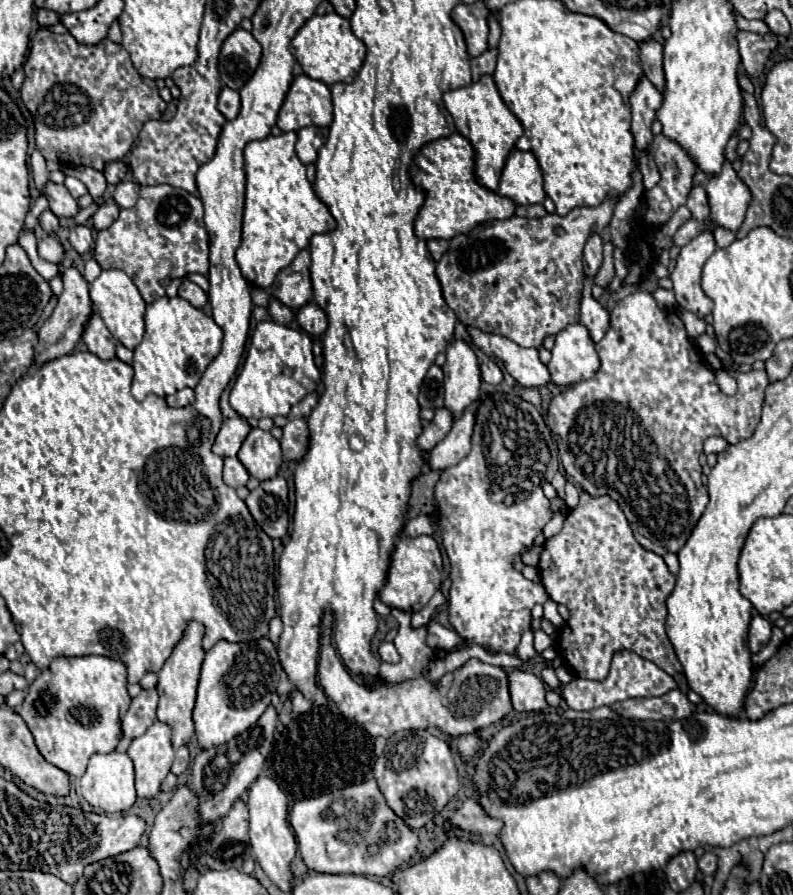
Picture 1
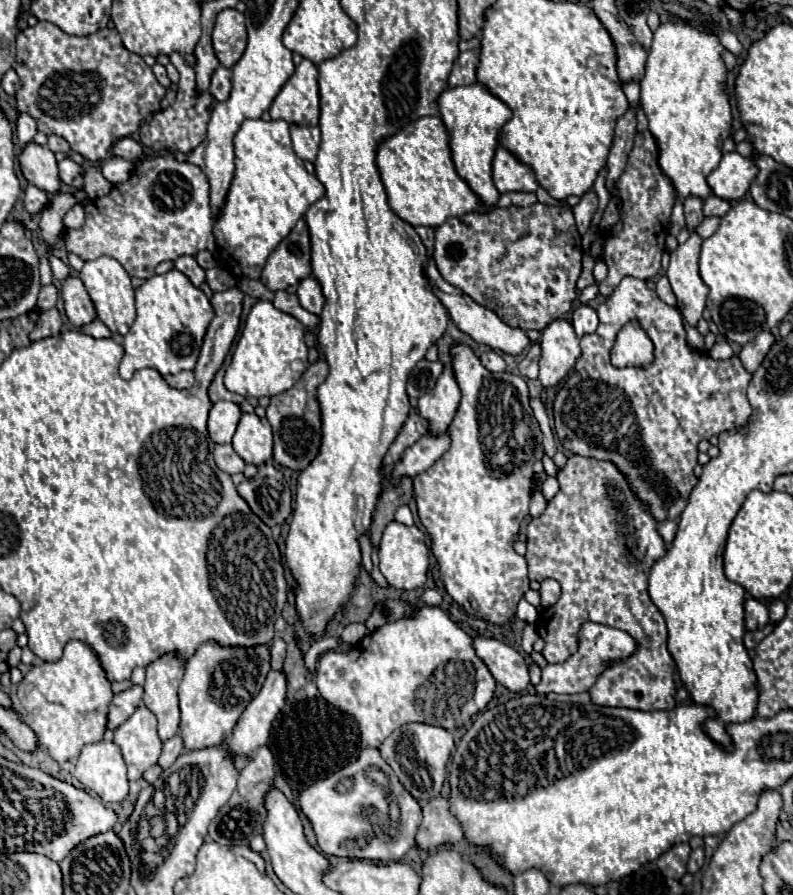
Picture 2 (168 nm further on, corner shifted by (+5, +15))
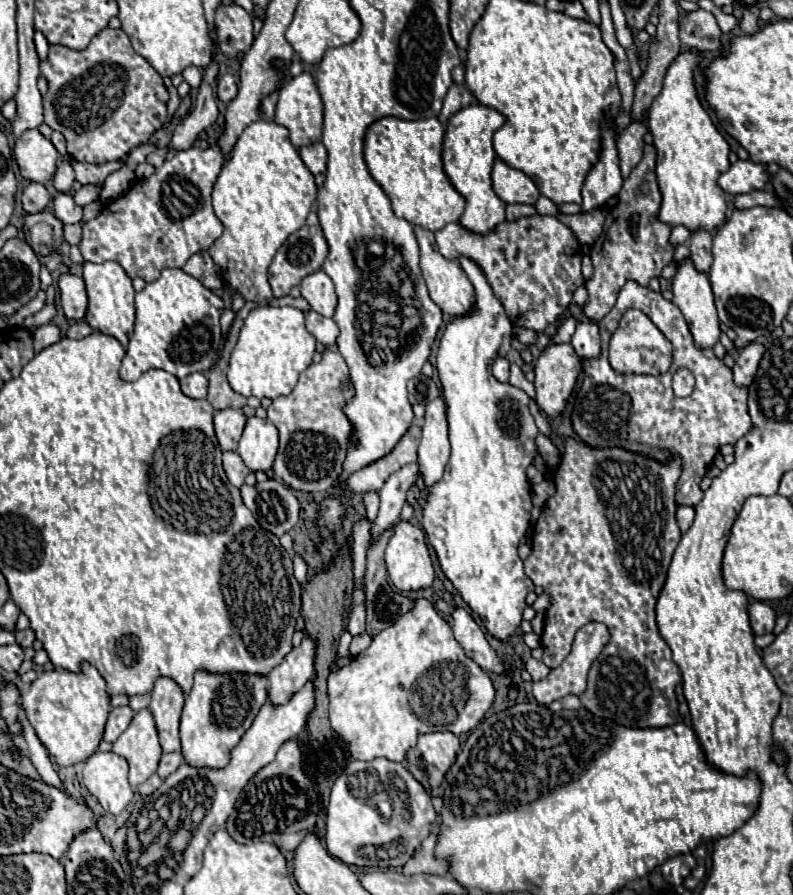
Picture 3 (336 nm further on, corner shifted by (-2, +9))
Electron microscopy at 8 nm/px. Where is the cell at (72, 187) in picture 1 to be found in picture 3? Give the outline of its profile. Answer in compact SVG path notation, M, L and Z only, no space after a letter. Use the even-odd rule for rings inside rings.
M59 163L57 165L57 173L55 173L55 177L53 177L53 187L57 189L57 191L63 191L63 193L69 193L69 189L71 189L71 185L75 183L75 171L73 171L73 167L69 165L69 163Z

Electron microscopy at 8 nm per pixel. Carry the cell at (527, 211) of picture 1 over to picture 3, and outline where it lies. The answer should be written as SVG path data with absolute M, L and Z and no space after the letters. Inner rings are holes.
M513 203L513 205L507 205L507 221L513 221L517 217L531 217L535 215L537 209L535 205L523 205L523 203Z

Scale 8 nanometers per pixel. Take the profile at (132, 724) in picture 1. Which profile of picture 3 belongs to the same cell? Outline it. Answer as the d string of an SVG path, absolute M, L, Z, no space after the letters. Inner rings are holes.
M115 707L111 711L111 715L109 715L109 719L107 719L107 727L105 727L103 739L113 743L129 727L133 717L135 717L135 711L131 707Z

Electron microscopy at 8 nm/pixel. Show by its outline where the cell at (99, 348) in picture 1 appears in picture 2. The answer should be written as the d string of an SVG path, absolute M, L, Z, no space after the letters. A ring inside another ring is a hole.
M66 277L60 287L60 297L64 303L64 311L68 319L76 325L82 327L90 323L96 317L94 305L84 289L84 283L78 277Z

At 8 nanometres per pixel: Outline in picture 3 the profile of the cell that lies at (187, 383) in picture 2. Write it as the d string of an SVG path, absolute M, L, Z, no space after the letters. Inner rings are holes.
M195 373L195 375L189 375L181 381L181 391L187 395L187 397L197 397L197 399L203 399L207 395L207 377L203 373Z

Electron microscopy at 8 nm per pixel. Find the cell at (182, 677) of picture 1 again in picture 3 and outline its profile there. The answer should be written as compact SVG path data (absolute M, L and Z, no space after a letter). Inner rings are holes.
M159 677L153 687L149 711L155 717L163 753L181 751L179 717L183 709L183 689L171 677Z

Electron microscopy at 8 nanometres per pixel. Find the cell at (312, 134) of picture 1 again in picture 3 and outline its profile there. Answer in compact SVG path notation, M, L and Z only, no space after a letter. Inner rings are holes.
M313 143L307 147L299 149L299 155L303 159L303 163L307 165L307 169L317 175L317 173L325 173L325 165L327 165L327 151L323 147L323 143Z

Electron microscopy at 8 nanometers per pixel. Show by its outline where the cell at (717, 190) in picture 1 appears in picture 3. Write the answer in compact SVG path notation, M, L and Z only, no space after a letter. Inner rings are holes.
M737 161L717 179L719 187L729 195L751 193L751 191L763 189L767 181L769 181L767 167L753 161Z

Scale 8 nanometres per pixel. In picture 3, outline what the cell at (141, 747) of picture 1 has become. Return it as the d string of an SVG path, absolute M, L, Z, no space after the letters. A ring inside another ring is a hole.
M141 709L123 735L113 743L113 751L127 759L129 763L129 783L131 787L147 781L159 765L163 755L155 719L149 709Z

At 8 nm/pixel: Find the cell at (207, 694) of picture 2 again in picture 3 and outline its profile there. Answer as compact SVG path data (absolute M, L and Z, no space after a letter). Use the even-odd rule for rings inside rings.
M205 669L195 673L195 683L185 699L181 715L181 745L183 759L193 767L219 769L229 763L231 749L241 735L251 727L259 709L267 703L269 681L265 675L251 673L209 673Z

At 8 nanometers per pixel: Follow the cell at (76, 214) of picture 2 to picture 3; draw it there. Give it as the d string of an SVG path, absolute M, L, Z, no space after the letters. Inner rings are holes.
M59 193L53 199L53 211L55 211L55 217L61 219L65 225L73 225L73 223L83 221L83 209L79 205L75 205L71 195Z

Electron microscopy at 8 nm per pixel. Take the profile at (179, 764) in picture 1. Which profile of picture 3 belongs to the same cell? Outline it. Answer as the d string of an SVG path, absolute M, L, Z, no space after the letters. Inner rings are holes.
M177 751L177 753L165 753L163 757L161 757L161 763L159 763L159 771L157 771L157 775L161 777L161 779L165 779L167 775L171 775L179 765L183 763L183 755Z

